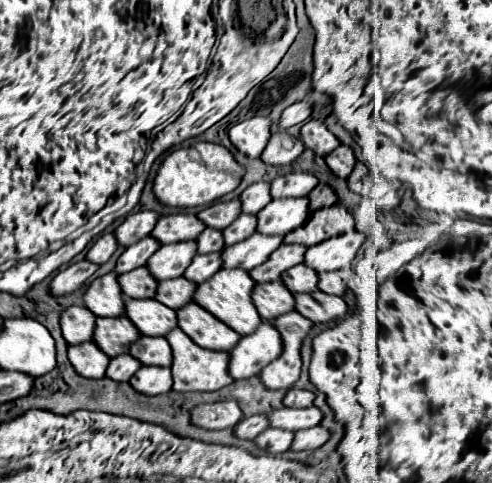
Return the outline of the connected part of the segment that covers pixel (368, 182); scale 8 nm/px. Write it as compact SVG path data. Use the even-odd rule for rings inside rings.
M358 161L354 171L350 173L348 177L348 187L354 191L354 193L360 193L360 195L368 195L370 189L372 189L372 179L368 175L368 167L366 163Z

